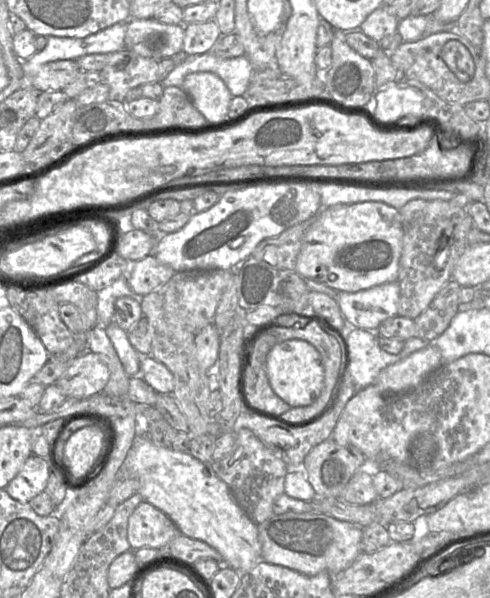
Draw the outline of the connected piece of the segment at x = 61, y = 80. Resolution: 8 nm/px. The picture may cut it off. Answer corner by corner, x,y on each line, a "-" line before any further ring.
76,60
48,62
32,78
32,86
40,91
63,91
79,74

